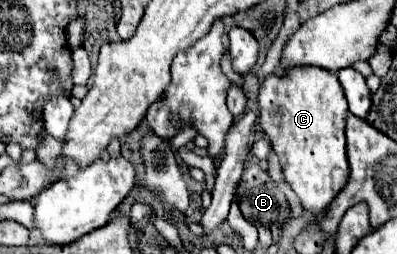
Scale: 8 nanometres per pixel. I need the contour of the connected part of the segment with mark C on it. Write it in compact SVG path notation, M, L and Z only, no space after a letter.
M308 67L308 71L292 71L284 77L268 75L258 93L258 111L258 125L272 139L286 183L298 195L302 207L314 219L322 219L350 177L344 135L348 103L336 73Z

